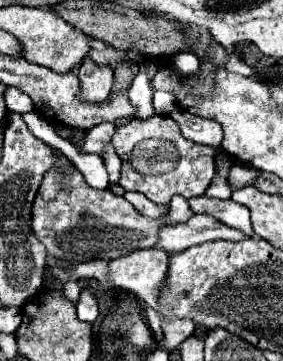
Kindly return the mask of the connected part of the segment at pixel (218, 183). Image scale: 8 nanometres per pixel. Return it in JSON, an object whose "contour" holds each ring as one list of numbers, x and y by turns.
{"contour":[[220,164,218,166,218,172,212,180,212,184,208,186,206,190,206,196,208,198,216,198,216,200,230,200,232,192,230,192,230,186,228,186,228,164]]}

